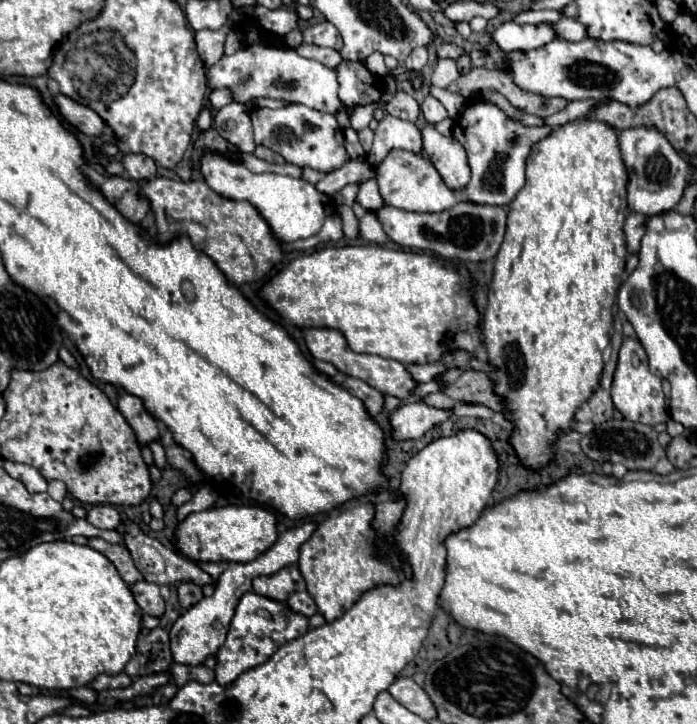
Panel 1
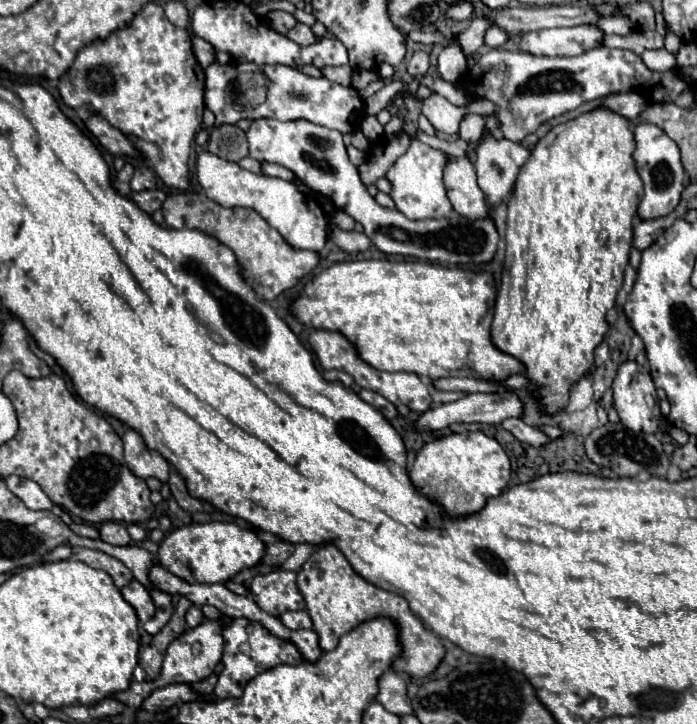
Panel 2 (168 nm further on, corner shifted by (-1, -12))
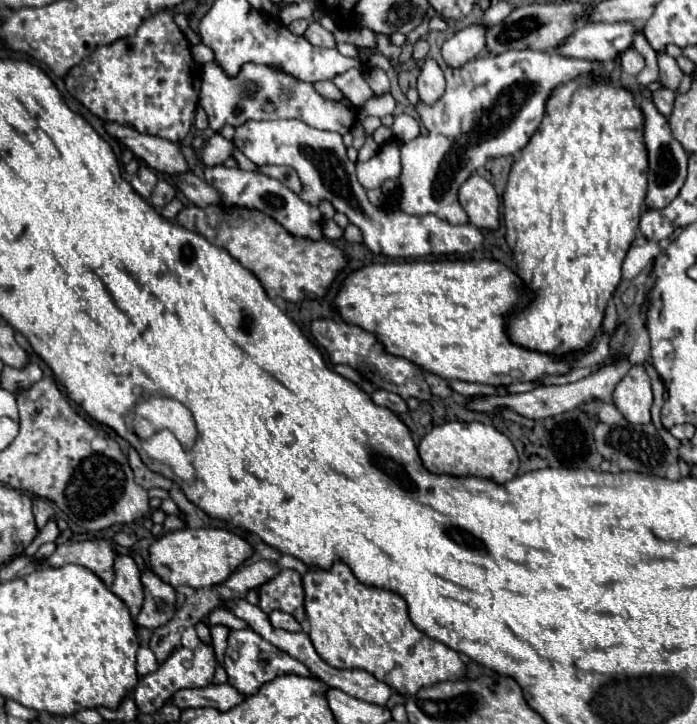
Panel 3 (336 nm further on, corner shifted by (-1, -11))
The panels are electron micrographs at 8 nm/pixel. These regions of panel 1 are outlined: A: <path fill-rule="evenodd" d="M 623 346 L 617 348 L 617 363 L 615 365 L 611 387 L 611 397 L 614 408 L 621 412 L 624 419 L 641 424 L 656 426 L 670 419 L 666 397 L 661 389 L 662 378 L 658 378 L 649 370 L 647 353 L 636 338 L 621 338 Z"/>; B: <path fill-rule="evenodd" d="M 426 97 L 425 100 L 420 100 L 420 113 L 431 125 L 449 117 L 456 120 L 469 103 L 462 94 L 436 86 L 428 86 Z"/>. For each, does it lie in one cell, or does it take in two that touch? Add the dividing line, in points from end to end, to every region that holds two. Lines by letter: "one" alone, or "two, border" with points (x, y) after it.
A: one
B: two, border (428, 93), (446, 109), (450, 116)

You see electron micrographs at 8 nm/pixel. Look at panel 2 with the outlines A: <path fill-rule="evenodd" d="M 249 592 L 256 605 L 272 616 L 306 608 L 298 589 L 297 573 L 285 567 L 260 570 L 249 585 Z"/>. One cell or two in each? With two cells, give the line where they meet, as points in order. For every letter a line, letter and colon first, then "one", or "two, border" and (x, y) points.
A: one

